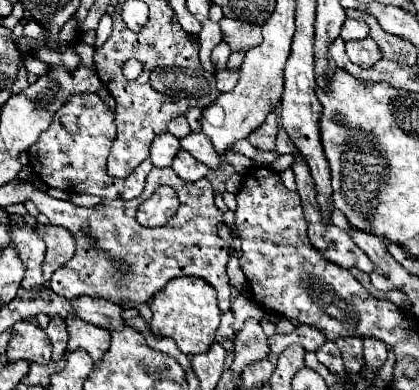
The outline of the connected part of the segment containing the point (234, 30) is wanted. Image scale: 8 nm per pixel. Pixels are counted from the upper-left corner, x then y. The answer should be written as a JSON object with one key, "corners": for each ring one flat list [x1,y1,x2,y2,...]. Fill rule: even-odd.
{"corners":[[221,18,219,24,223,30,223,40,231,46,231,50,249,50,261,42,261,28,257,24,247,24,231,18]]}

